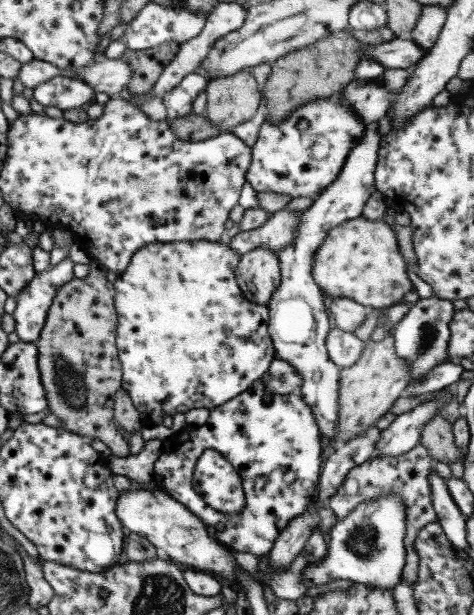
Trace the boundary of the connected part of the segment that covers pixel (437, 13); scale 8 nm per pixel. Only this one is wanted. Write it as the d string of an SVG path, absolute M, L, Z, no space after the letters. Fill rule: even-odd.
M439 4L422 5L415 26L411 29L410 40L428 51L445 23L445 11L446 8Z

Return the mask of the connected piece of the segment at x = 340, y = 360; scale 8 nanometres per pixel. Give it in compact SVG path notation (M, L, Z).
M335 326L325 336L325 348L329 360L340 369L353 366L364 348L364 341L351 332L343 332Z

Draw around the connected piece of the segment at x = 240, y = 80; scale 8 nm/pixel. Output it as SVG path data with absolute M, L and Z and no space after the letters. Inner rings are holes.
M250 69L210 79L204 90L205 119L219 132L230 132L234 126L249 120L261 100Z

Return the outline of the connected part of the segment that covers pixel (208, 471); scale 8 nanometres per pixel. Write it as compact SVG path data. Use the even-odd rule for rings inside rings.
M205 450L195 463L191 484L199 498L213 510L239 514L245 506L242 480L223 455Z

